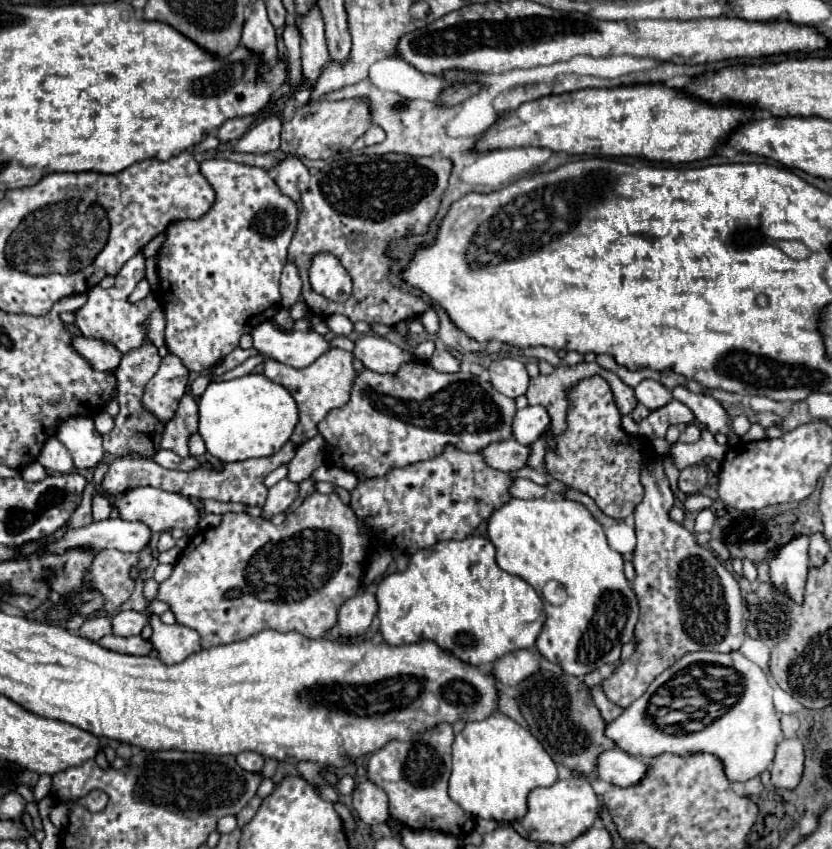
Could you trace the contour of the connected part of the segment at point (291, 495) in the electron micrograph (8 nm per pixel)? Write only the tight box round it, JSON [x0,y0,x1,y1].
[263,479,299,519]

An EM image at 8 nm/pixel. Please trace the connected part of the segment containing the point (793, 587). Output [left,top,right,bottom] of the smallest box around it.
[769,535,809,603]

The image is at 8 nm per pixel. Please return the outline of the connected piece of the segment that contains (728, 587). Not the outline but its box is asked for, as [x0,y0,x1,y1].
[603,459,743,707]

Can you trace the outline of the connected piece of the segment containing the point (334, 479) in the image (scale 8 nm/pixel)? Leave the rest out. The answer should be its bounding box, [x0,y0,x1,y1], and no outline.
[311,467,357,491]

